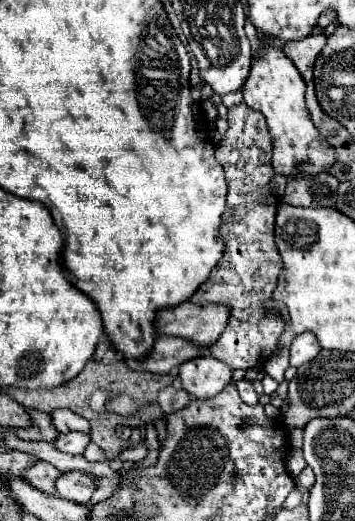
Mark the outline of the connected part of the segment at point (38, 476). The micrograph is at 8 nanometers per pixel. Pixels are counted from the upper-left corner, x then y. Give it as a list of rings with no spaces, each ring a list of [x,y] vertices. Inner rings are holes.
[[[41,461],[39,465],[29,467],[25,477],[27,477],[27,483],[37,487],[39,491],[43,491],[47,495],[55,495],[55,481],[59,475],[61,475],[61,471],[57,471],[51,463]]]

